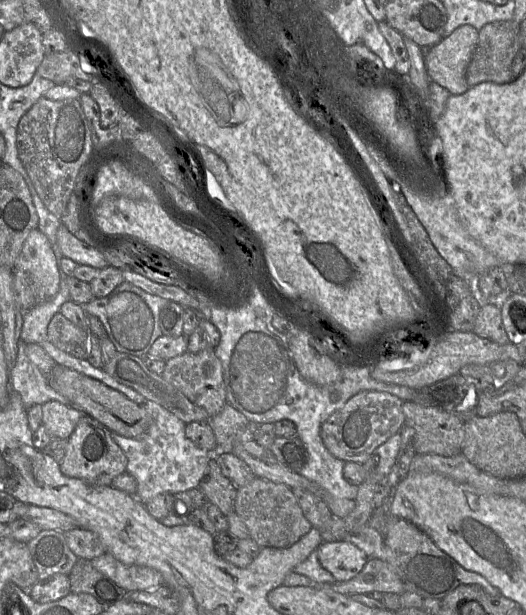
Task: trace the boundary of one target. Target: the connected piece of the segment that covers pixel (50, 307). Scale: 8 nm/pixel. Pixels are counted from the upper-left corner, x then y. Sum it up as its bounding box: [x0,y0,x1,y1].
[20,269,71,344]

